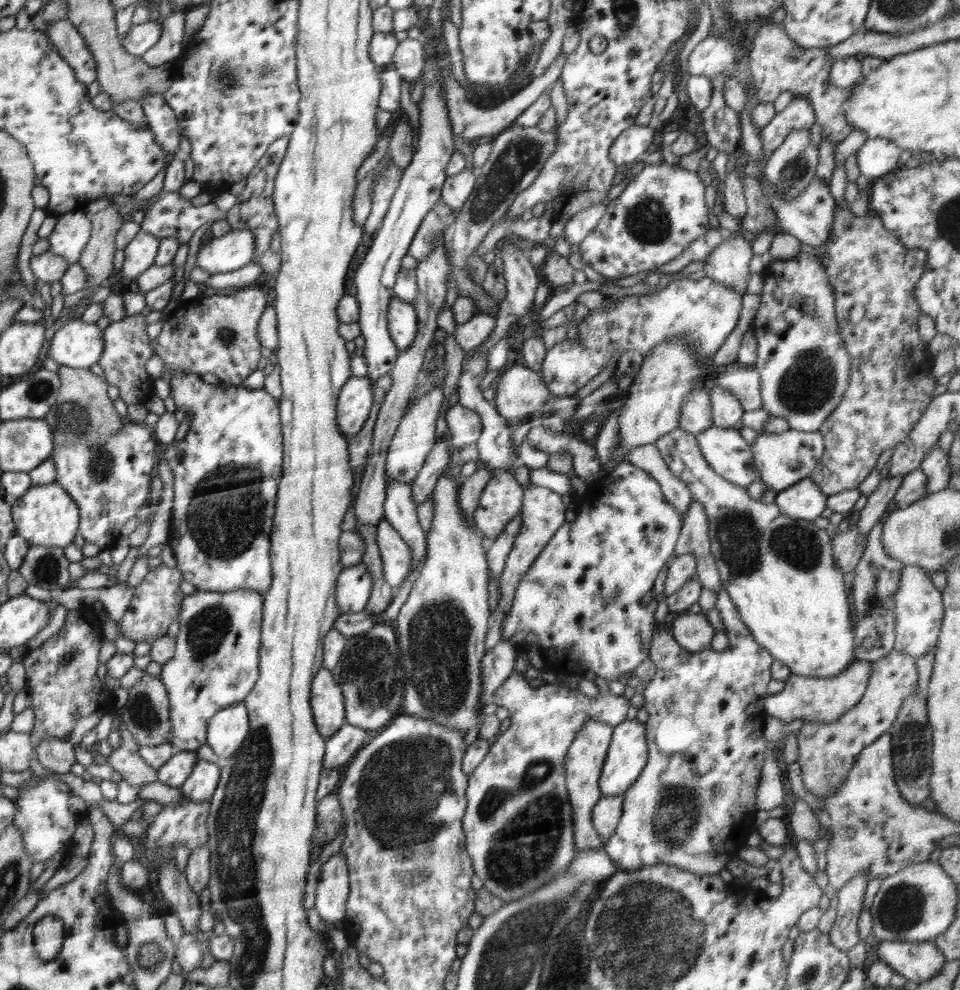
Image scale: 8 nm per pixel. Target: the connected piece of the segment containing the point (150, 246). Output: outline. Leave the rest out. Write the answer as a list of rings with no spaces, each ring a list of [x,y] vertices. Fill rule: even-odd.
[[[140,232],[124,249],[124,263],[121,273],[124,277],[137,278],[154,265],[159,250],[159,238]]]

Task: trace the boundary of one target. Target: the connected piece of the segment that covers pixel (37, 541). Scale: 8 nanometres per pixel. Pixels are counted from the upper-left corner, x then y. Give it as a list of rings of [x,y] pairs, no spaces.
[[[57,483],[31,487],[14,502],[13,516],[17,522],[18,535],[26,539],[30,546],[60,546],[72,544],[78,534],[78,505],[64,487]]]

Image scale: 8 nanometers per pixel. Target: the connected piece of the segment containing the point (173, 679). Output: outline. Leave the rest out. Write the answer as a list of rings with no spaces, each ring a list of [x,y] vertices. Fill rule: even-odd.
[[[239,589],[227,592],[198,591],[182,600],[175,653],[162,665],[159,679],[166,687],[169,721],[172,727],[169,743],[174,752],[196,751],[207,744],[207,722],[227,706],[242,703],[259,675],[261,620],[264,597],[258,591]]]

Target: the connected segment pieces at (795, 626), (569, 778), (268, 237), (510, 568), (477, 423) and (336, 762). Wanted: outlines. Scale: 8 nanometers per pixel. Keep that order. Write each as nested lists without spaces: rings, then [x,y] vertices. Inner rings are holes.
[[[676,428],[670,431],[668,434],[663,434],[656,442],[654,442],[656,448],[660,452],[660,456],[668,470],[672,472],[673,476],[676,476],[692,494],[693,501],[700,503],[704,507],[704,512],[708,520],[708,534],[711,542],[711,553],[713,554],[718,572],[721,576],[723,590],[728,594],[732,603],[736,605],[742,622],[750,630],[750,634],[754,637],[754,640],[763,646],[776,660],[783,662],[786,666],[790,667],[790,670],[794,674],[798,674],[804,677],[814,678],[832,678],[838,676],[843,670],[846,670],[853,660],[854,656],[854,623],[853,615],[850,614],[850,604],[848,604],[848,598],[844,586],[844,574],[839,569],[839,566],[835,563],[833,555],[832,540],[827,534],[826,530],[820,530],[812,521],[806,521],[803,519],[791,518],[790,516],[782,515],[778,505],[774,503],[765,504],[750,498],[747,490],[740,486],[735,486],[732,482],[726,481],[722,476],[716,474],[710,465],[704,460],[702,451],[696,442],[696,435],[686,432],[681,428]]]
[[[593,720],[584,722],[581,727],[582,730],[572,740],[568,752],[565,754],[565,781],[574,814],[575,849],[577,851],[598,850],[603,848],[606,843],[598,836],[597,830],[592,826],[591,814],[596,802],[603,797],[600,792],[599,778],[611,743],[614,727],[602,721]]]
[[[289,137],[277,138],[267,151],[262,155],[262,158],[254,165],[254,168],[248,173],[246,178],[246,188],[237,197],[235,205],[230,207],[225,212],[224,218],[229,222],[231,230],[242,230],[247,228],[250,232],[254,233],[254,259],[264,255],[270,248],[270,241],[272,240],[272,234],[279,228],[279,222],[275,213],[274,206],[274,181],[282,162],[285,157],[287,146],[289,145]]]
[[[529,483],[526,486],[523,485],[523,505],[519,513],[520,517],[522,517],[522,528],[520,528],[520,532],[515,538],[512,550],[508,553],[501,580],[498,582],[500,598],[498,598],[496,610],[492,612],[489,618],[489,629],[485,638],[486,650],[494,648],[501,642],[503,620],[512,608],[521,578],[525,576],[527,570],[533,565],[534,560],[538,558],[538,554],[548,544],[548,541],[554,537],[556,530],[566,524],[565,514],[567,509],[564,507],[564,502],[562,502],[562,495],[548,488]]]
[[[460,403],[449,407],[445,412],[447,429],[452,447],[462,449],[463,446],[475,443],[481,436],[482,423],[480,415]]]
[[[342,723],[338,732],[325,740],[323,768],[345,766],[353,754],[364,744],[366,731],[357,726]]]

